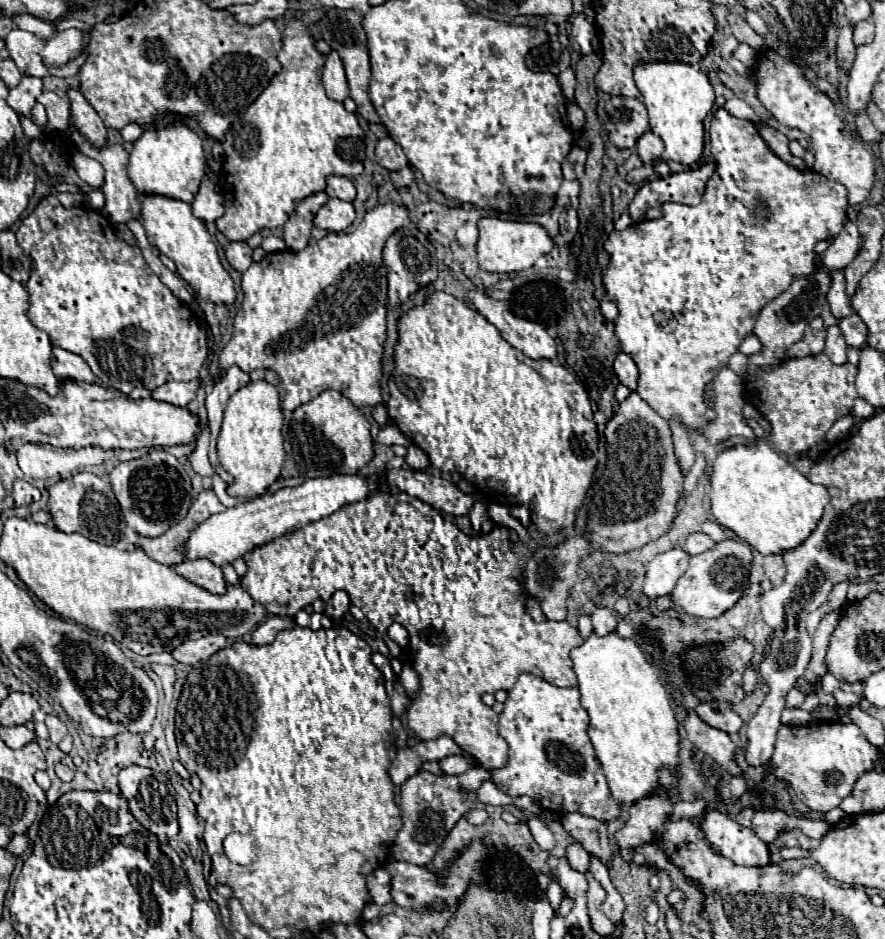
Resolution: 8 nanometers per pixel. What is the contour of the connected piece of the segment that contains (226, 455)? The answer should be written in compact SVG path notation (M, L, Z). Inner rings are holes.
M266 380L250 382L230 396L224 410L224 422L218 438L220 466L234 478L226 492L234 498L250 500L264 494L278 478L284 466L284 440L282 440L282 408L278 390Z

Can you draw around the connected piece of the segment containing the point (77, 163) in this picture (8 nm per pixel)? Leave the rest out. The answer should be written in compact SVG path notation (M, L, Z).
M72 152L70 156L70 166L74 166L74 170L78 172L78 176L92 188L100 188L104 184L104 168L98 160L84 156L82 152Z

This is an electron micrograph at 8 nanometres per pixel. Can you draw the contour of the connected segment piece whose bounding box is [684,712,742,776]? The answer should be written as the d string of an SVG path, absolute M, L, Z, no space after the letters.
M688 712L684 728L698 750L714 758L730 776L742 776L742 770L736 764L736 744L726 732L708 726L698 718L696 712Z

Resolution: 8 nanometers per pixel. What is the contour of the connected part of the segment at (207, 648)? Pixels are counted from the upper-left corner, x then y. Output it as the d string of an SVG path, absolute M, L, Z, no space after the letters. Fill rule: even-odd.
M214 634L214 636L202 636L198 640L188 640L182 646L178 646L172 656L182 662L182 664L190 664L194 666L196 662L202 662L206 658L210 658L212 654L216 654L218 650L222 650L226 646L226 638L222 634Z

